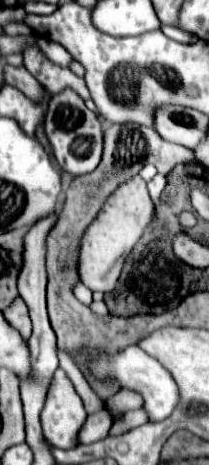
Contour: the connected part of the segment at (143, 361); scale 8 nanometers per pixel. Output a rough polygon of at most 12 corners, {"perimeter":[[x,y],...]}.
{"perimeter":[[137,345],[99,355],[89,367],[139,391],[149,421],[167,419],[179,387]]}

